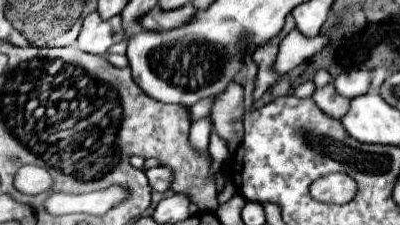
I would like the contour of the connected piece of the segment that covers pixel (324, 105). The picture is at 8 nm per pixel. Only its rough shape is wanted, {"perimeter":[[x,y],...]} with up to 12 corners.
{"perimeter":[[333,81],[315,89],[313,101],[321,111],[339,119],[349,99],[333,89]]}

